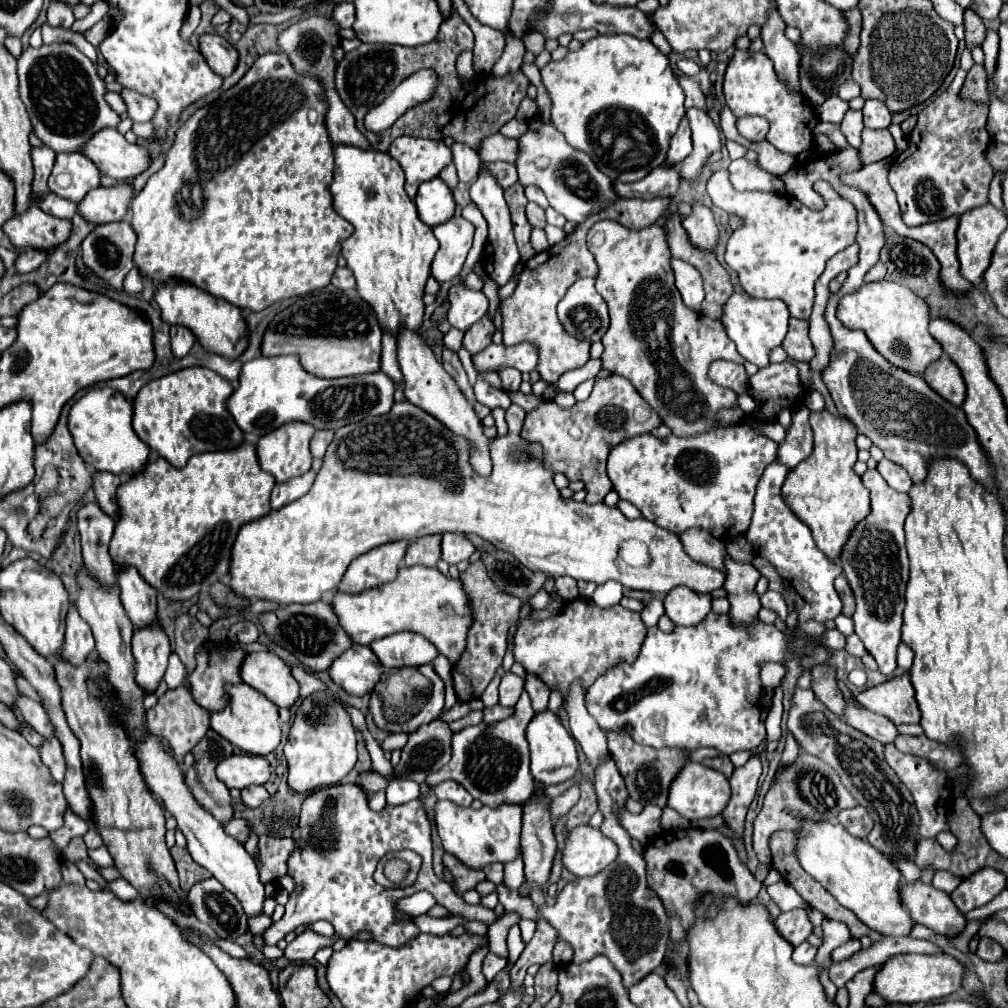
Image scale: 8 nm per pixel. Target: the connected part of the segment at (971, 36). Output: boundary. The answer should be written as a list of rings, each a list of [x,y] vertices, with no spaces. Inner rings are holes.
[[[967,8],[965,10],[965,40],[967,40],[967,48],[971,48],[973,44],[981,44],[983,42],[983,36],[985,36],[985,26],[981,22],[981,16]]]

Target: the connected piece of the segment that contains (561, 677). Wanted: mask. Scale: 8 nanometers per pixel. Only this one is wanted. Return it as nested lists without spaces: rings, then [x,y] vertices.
[[[577,598],[565,604],[561,614],[555,618],[541,622],[531,622],[531,618],[523,620],[515,632],[515,660],[521,662],[527,672],[537,674],[549,688],[561,688],[565,696],[575,678],[581,678],[583,688],[589,688],[597,676],[619,660],[633,662],[639,654],[645,632],[647,628],[637,612],[619,604],[599,608],[589,598]]]

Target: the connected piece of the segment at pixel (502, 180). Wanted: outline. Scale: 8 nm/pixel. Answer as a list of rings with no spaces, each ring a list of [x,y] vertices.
[[[493,162],[493,164],[487,164],[487,168],[503,188],[509,188],[517,182],[517,170],[509,162]]]

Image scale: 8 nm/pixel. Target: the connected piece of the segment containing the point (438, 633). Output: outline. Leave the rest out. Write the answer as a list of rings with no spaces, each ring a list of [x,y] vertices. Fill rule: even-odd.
[[[401,568],[395,580],[359,594],[343,594],[335,590],[331,604],[339,616],[339,624],[343,624],[343,630],[351,634],[355,644],[369,646],[373,640],[409,630],[425,636],[441,654],[449,656],[451,664],[459,660],[465,648],[467,628],[471,626],[471,610],[461,580],[441,574],[437,568]]]

